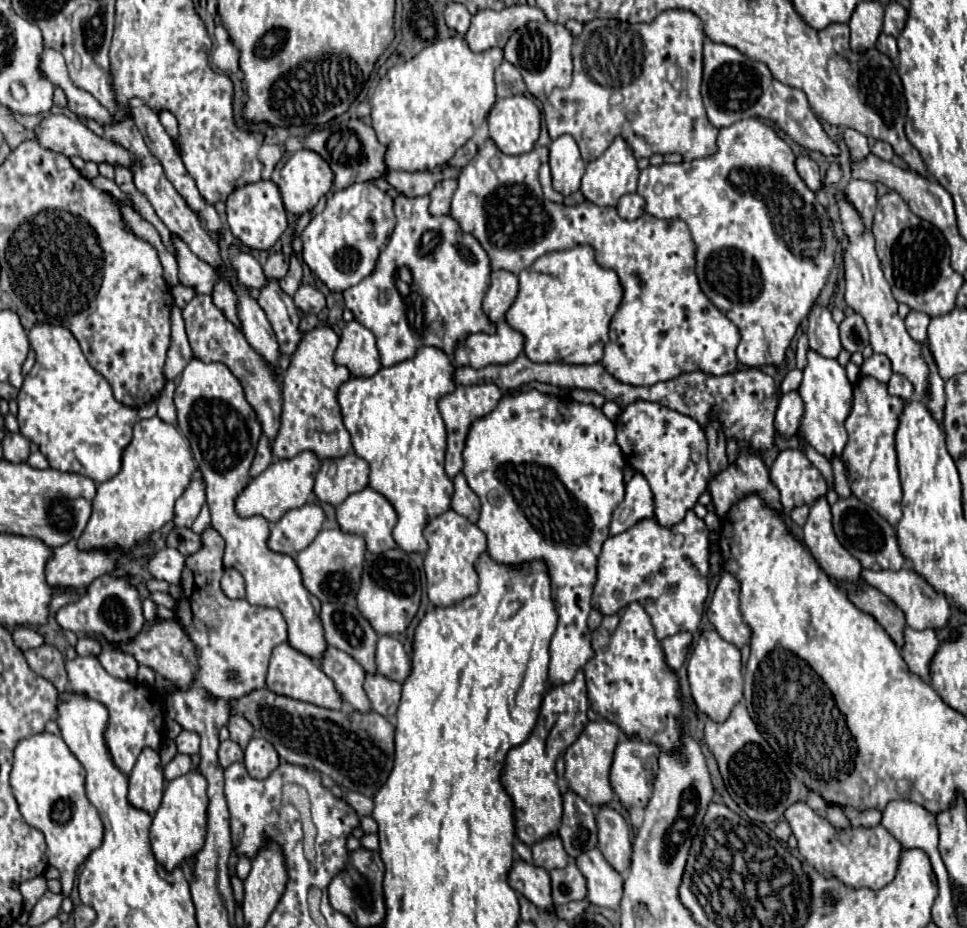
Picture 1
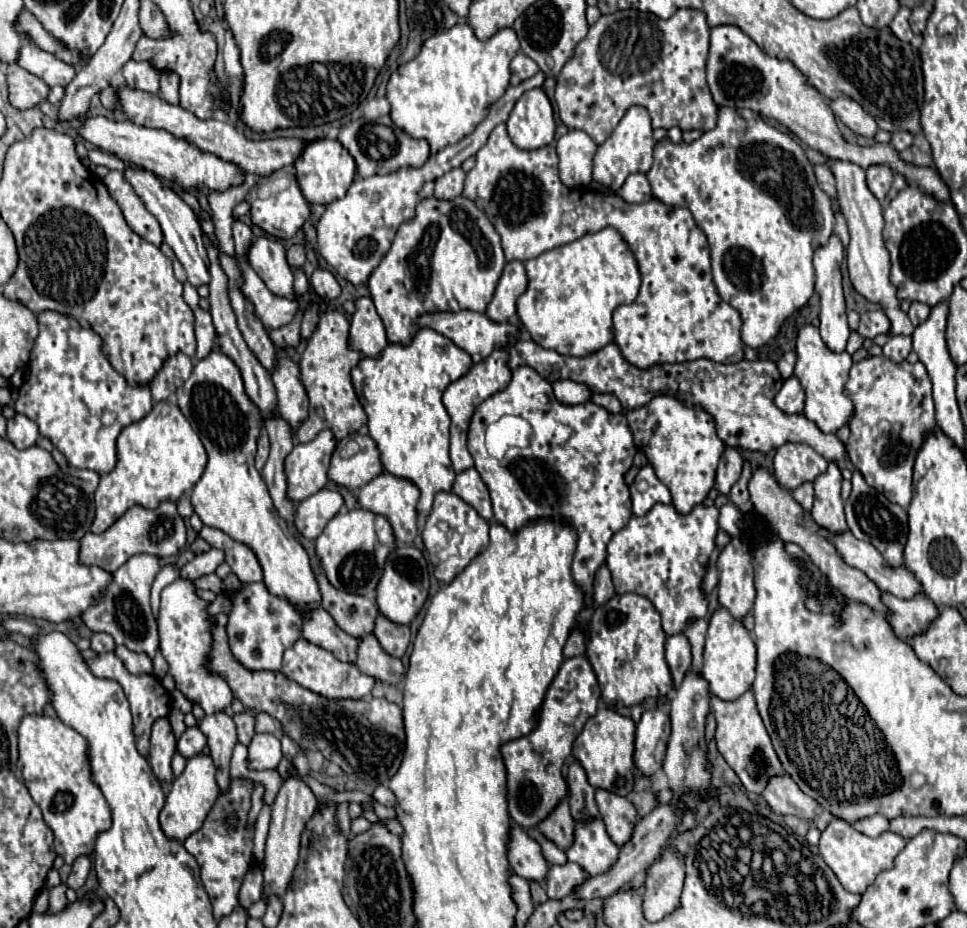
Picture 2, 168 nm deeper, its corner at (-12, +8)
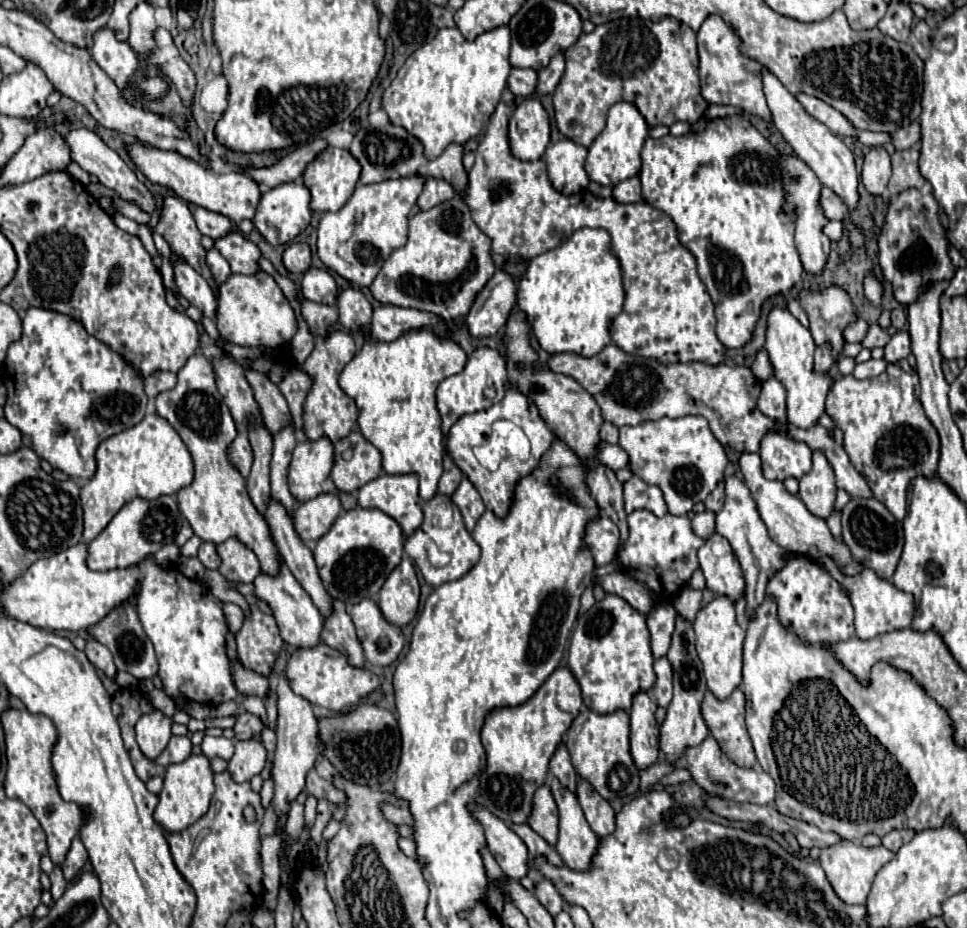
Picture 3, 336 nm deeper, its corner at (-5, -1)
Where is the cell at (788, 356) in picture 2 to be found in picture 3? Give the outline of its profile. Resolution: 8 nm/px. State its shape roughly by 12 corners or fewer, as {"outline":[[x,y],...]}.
{"outline":[[766,350],[756,354],[752,372],[758,380],[772,378]]}

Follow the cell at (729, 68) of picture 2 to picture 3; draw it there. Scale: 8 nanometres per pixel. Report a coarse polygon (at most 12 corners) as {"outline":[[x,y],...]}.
{"outline":[[722,18],[698,30],[708,104],[772,122],[762,66]]}

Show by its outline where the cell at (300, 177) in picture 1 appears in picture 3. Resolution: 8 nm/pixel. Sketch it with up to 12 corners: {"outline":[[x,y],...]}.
{"outline":[[324,148],[304,170],[312,210],[338,212],[354,192],[360,164]]}

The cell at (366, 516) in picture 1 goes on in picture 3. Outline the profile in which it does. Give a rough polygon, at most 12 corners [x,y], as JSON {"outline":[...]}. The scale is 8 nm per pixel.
{"outline":[[382,474],[358,492],[362,508],[394,518],[404,536],[422,524],[418,478]]}

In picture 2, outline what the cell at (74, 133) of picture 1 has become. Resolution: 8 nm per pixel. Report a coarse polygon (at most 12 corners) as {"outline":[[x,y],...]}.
{"outline":[[91,117],[79,135],[175,189],[227,191],[245,173],[163,129]]}

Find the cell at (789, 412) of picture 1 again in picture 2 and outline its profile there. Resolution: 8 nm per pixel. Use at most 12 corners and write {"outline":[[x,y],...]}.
{"outline":[[795,377],[783,381],[775,405],[785,413],[801,413],[805,391]]}

